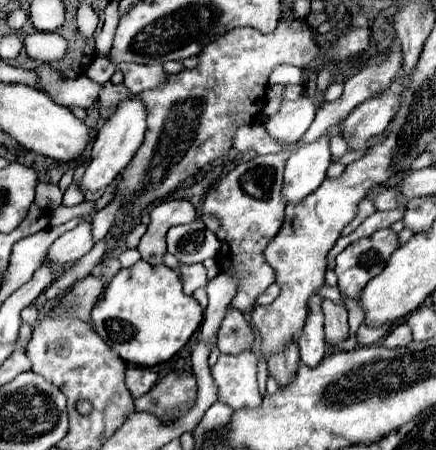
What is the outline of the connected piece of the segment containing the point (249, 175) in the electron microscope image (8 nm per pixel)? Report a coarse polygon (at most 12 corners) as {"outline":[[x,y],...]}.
{"outline":[[287,153],[237,165],[201,213],[251,313],[275,281],[263,249],[283,223]]}

